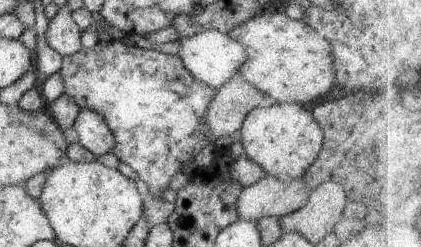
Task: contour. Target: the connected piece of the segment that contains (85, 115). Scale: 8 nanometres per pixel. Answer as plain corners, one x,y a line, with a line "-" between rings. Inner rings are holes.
84,108
75,119
73,128
78,133
78,141
96,157
108,153
114,147
115,135
97,111

